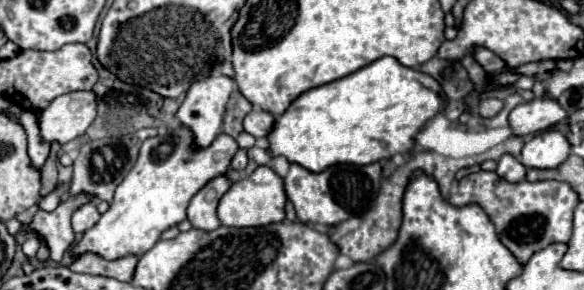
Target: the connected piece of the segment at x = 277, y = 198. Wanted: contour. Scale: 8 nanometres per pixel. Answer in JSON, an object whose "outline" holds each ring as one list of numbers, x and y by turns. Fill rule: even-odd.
{"outline":[[258,167,250,177,236,181,230,191,220,199,218,219,226,227,264,227,284,221,286,193,282,179,268,167]]}

